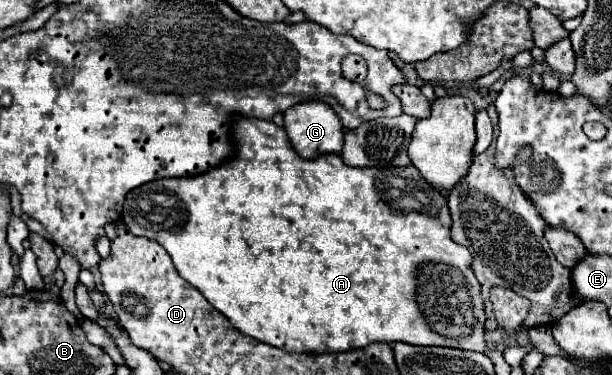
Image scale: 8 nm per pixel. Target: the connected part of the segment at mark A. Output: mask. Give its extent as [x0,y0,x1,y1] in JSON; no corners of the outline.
[122,116,488,354]

